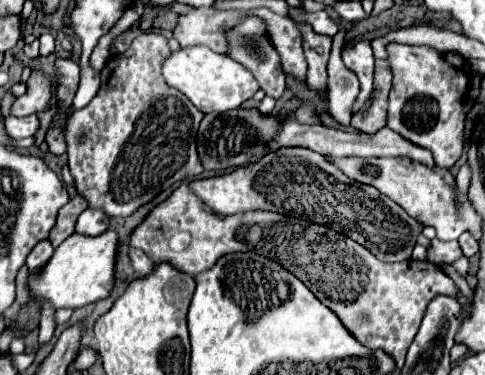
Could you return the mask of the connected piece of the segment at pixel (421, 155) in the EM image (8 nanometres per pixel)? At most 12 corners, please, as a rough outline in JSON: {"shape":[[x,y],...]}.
{"shape":[[282,120],[268,144],[312,148],[328,158],[408,156],[432,154],[390,128],[376,134]]}

